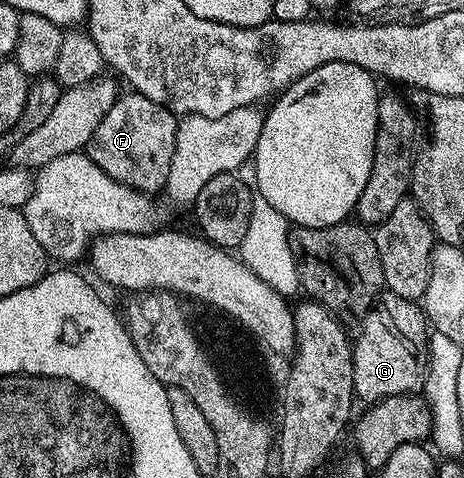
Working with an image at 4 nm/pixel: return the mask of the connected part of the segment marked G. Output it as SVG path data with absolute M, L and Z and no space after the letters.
M381 293L359 327L360 335L355 335L352 348L352 367L354 368L354 388L357 399L365 398L365 403L375 404L399 394L415 394L424 385L424 376L428 373L428 336L430 323L424 317L423 309L402 296Z

